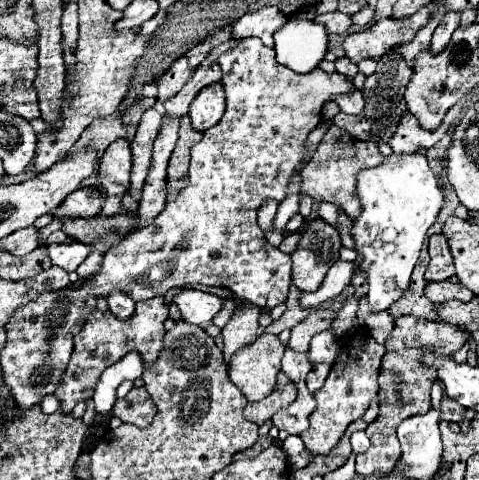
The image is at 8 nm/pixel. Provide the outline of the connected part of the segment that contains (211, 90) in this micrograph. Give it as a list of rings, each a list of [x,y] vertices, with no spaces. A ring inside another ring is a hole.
[[[212,83],[198,91],[190,103],[190,121],[196,131],[206,131],[224,115],[224,89],[222,83]]]

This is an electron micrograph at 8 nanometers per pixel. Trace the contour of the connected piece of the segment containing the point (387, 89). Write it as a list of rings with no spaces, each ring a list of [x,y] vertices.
[[[390,51],[384,57],[378,59],[378,67],[372,75],[366,77],[362,95],[366,101],[366,107],[362,109],[360,115],[356,117],[334,117],[332,123],[336,127],[340,127],[342,131],[352,133],[352,137],[362,139],[362,141],[374,141],[374,143],[388,143],[390,137],[394,135],[400,117],[406,111],[406,103],[404,103],[404,89],[412,77],[414,69],[406,63],[406,59],[398,53],[398,51]]]

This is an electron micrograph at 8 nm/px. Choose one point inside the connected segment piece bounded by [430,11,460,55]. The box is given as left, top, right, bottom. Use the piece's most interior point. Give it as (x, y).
(449, 22)

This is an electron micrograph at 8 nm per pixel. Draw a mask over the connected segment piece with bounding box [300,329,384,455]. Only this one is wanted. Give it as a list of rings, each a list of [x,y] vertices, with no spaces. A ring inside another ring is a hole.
[[[362,329],[350,333],[350,335],[346,335],[342,339],[340,355],[336,357],[334,367],[332,367],[324,387],[314,393],[316,409],[310,415],[310,427],[308,427],[308,431],[304,431],[300,435],[300,439],[306,445],[306,449],[312,455],[328,453],[338,443],[338,439],[342,437],[346,427],[352,421],[356,421],[358,417],[364,415],[364,411],[368,409],[370,401],[378,395],[378,381],[376,381],[376,377],[378,377],[382,355],[384,355],[384,345],[376,343],[376,339],[370,337]],[[358,341],[360,341],[360,345],[356,345]]]

